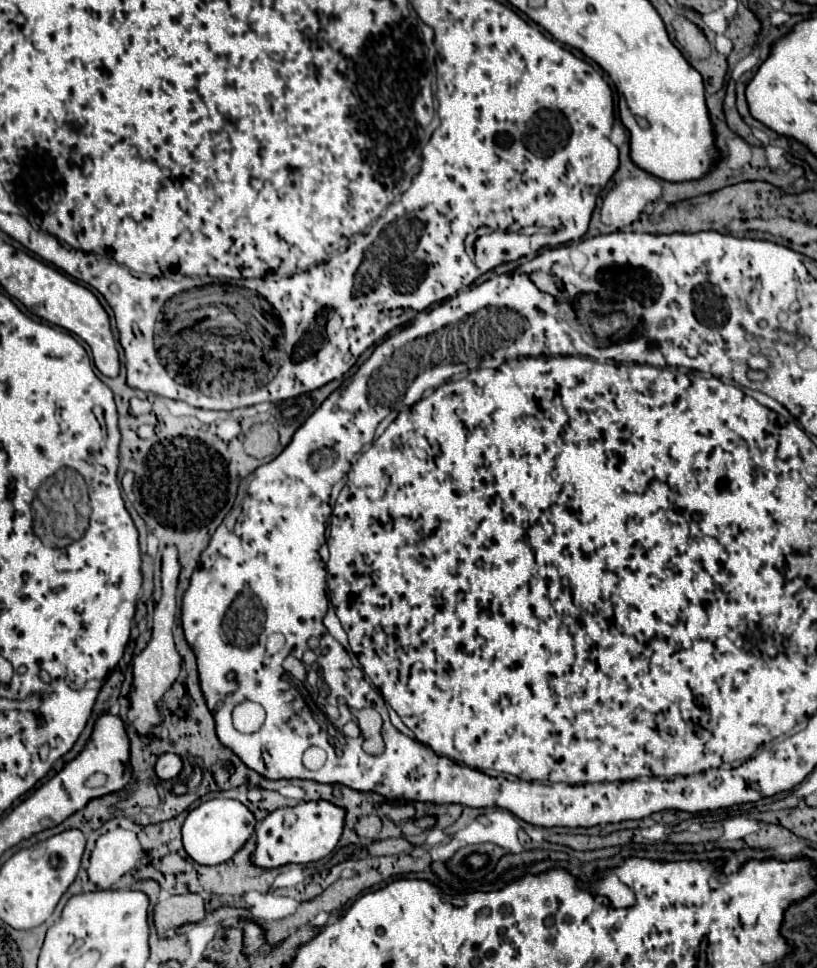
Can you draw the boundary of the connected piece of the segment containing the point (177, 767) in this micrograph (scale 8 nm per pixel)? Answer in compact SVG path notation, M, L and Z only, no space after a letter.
M162 753L156 761L156 777L160 781L170 781L176 779L182 771L182 759L176 753Z

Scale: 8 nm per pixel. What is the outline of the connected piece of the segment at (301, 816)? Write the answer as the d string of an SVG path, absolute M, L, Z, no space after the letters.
M308 801L296 807L272 811L264 821L256 825L256 849L250 855L250 863L260 869L276 869L288 863L318 861L338 845L342 827L344 811L326 801Z

